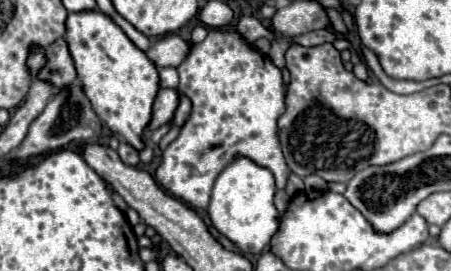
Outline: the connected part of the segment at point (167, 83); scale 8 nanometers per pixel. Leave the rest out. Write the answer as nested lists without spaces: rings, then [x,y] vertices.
[[[161,68],[159,70],[159,86],[161,88],[177,88],[179,76],[175,68]]]

